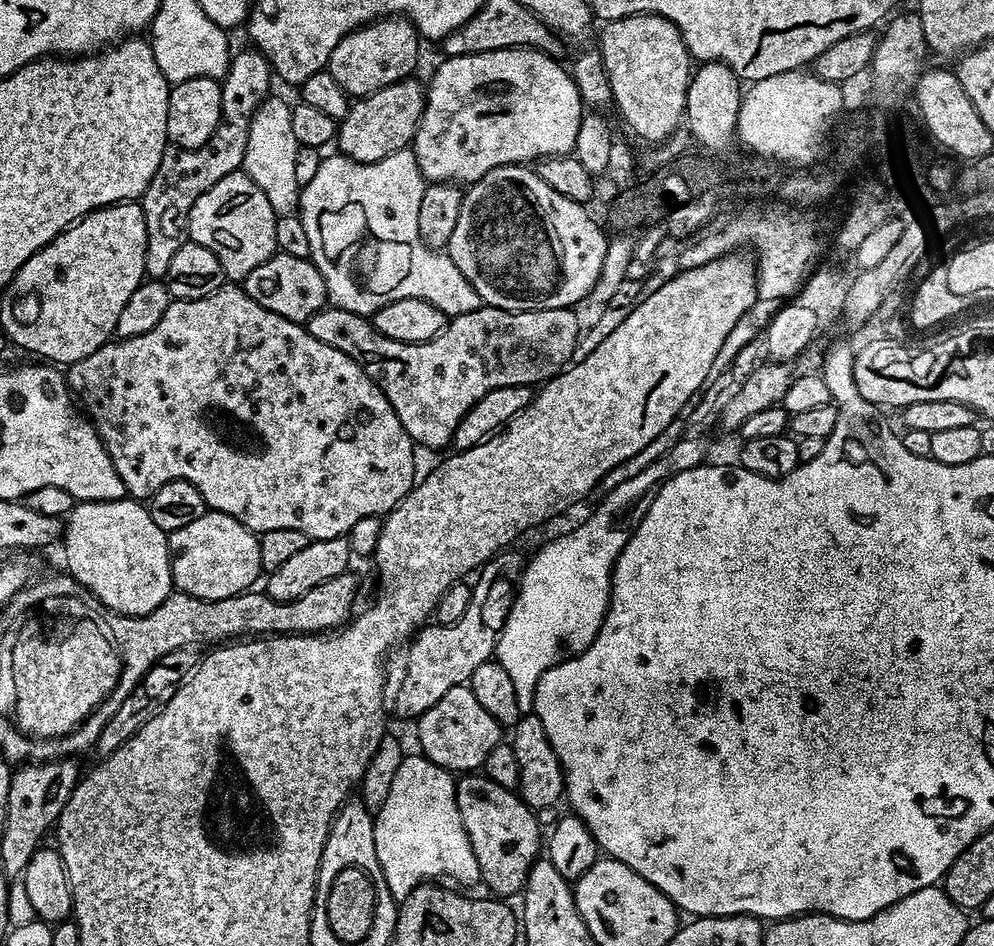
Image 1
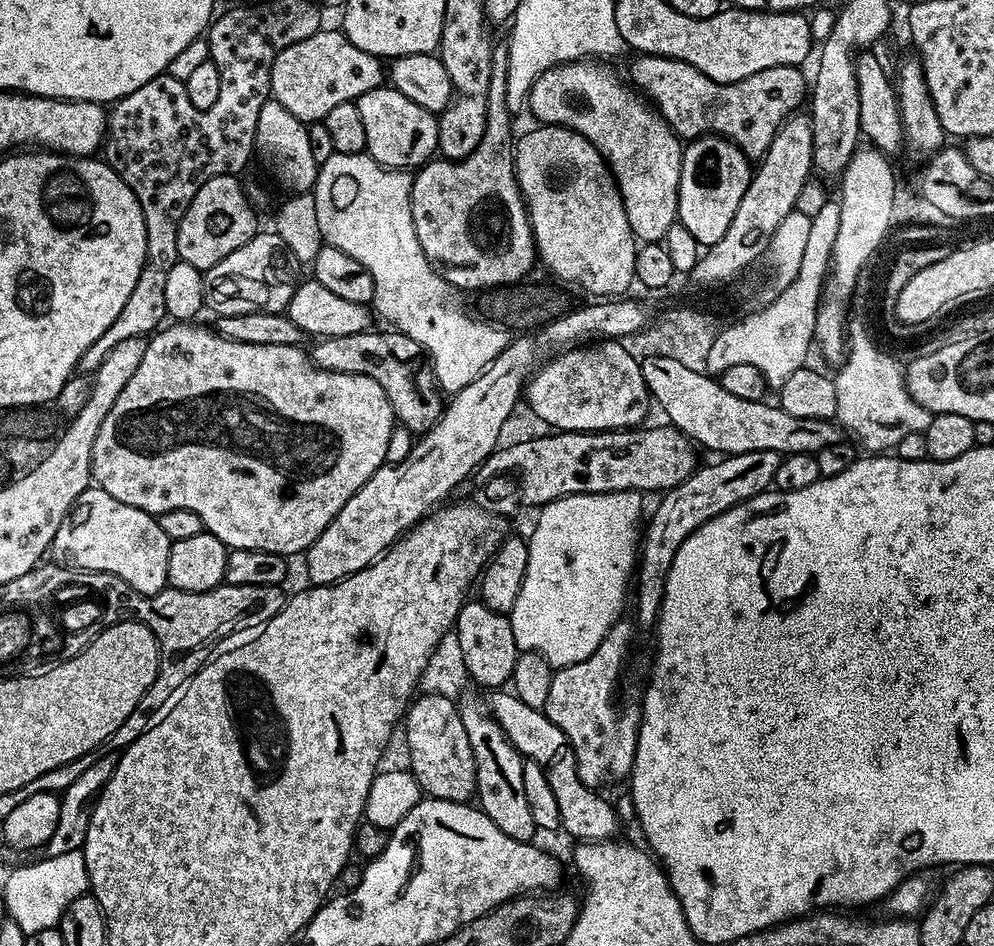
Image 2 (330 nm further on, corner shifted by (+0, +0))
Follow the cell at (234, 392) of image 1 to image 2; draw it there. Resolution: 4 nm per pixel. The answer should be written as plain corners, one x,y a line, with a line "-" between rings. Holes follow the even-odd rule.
172,322
161,327
148,340
146,355
138,362
134,378
126,382
126,390
118,394
118,402
106,414
106,422
94,438
92,451
92,479
95,487
106,490
118,502
134,506
143,512
159,514
170,510
190,510
198,514
204,531
217,536
229,549
266,550
285,558
307,553
308,547
320,537
322,530
350,502
350,498
379,468
386,463
386,450
394,429
392,407
386,398
386,390
374,382
374,378
362,374
327,372
317,368
311,355
300,346
254,346
250,342
234,342
221,336
211,327
199,328
196,322

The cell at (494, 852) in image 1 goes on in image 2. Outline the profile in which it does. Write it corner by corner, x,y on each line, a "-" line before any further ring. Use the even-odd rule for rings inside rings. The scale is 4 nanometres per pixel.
448,694
420,695
408,705
402,721
402,731
410,748
410,771
420,784
421,793
431,799
467,804
476,795
476,763
457,701
452,701

